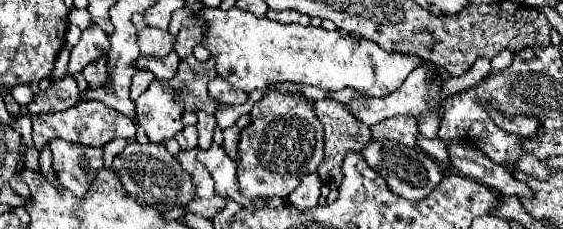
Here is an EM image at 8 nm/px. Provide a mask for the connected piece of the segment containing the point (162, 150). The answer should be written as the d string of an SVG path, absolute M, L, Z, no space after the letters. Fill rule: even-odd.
M132 143L124 149L124 153L120 157L116 157L114 161L114 173L122 179L122 185L126 187L126 191L130 195L142 197L148 205L156 207L160 213L170 211L174 207L182 207L188 201L194 199L196 189L192 183L190 173L186 173L182 169L182 165L166 151L166 147L162 143Z

